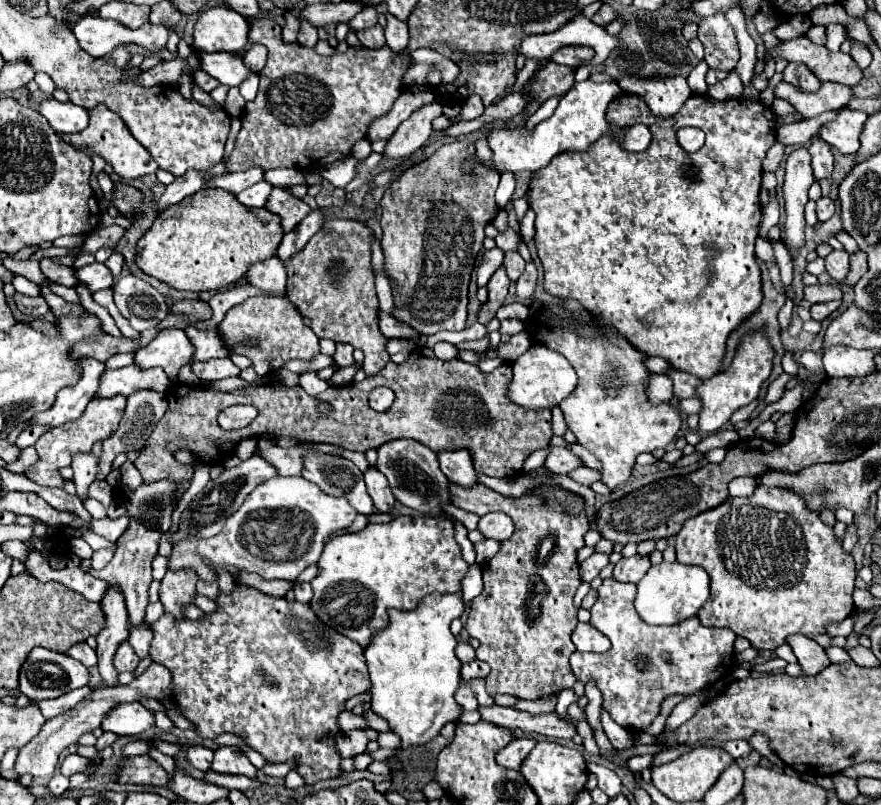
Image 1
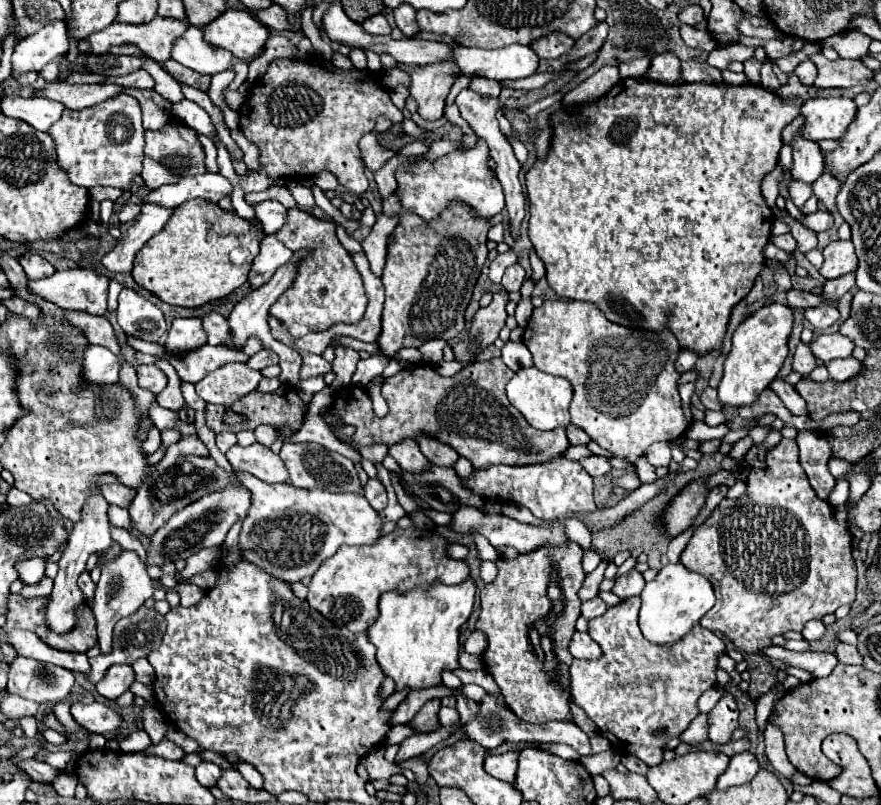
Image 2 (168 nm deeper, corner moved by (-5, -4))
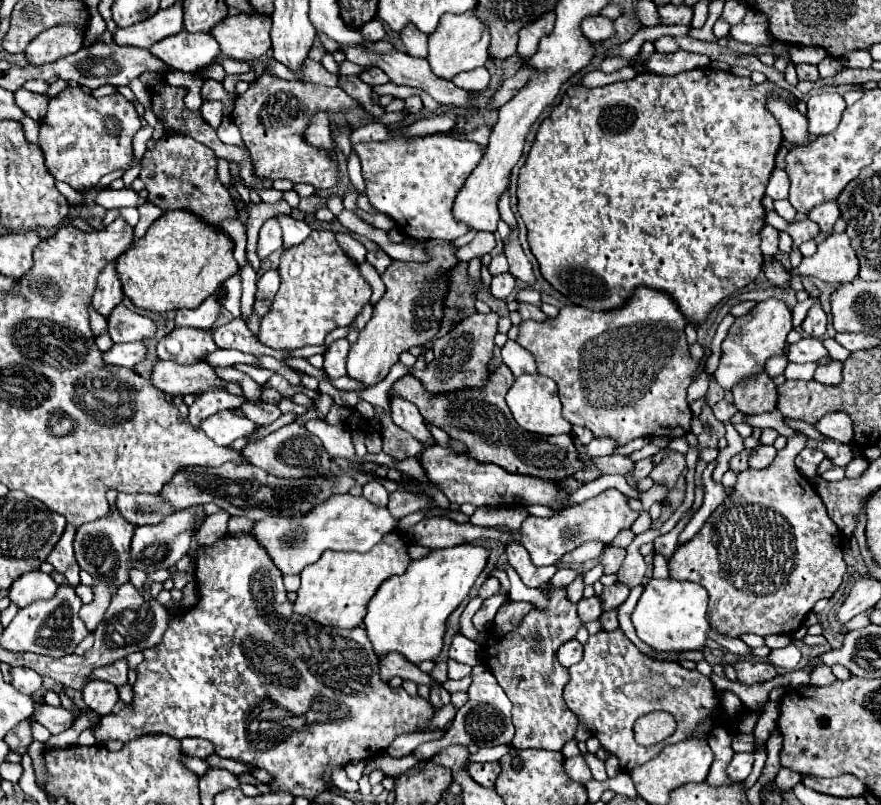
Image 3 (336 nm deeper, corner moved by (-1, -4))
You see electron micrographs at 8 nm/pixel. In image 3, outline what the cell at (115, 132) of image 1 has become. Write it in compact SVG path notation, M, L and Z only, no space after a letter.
M66 87L48 103L48 113L40 121L40 147L46 169L56 181L64 181L76 191L90 189L100 177L132 161L132 137L140 127L134 105L120 93L94 99L82 87Z

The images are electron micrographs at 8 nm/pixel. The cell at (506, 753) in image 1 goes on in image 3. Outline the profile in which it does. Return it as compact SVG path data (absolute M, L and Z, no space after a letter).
M472 763L468 765L468 775L482 787L494 787L494 779L498 777L498 763Z

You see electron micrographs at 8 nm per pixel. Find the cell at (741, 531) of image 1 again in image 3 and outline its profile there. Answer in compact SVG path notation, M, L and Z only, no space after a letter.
M802 431L794 433L792 437L788 437L788 445L778 451L774 463L762 471L754 471L754 469L746 469L738 475L738 483L736 483L736 491L734 495L726 497L722 505L716 507L716 511L706 519L704 527L684 545L680 545L676 549L676 553L670 557L668 561L668 569L670 569L670 577L672 579L680 579L680 581L692 581L692 583L700 583L708 595L710 595L710 603L708 603L708 623L710 627L714 627L718 633L730 635L730 637L740 637L742 633L754 633L754 635L792 635L798 627L802 627L806 615L812 611L814 603L818 599L830 599L836 589L842 583L842 575L846 573L846 563L842 559L842 533L838 531L838 527L834 527L832 519L826 515L826 509L822 507L822 499L818 499L818 493L814 491L814 485L800 475L800 471L794 465L796 455L806 447L806 435Z

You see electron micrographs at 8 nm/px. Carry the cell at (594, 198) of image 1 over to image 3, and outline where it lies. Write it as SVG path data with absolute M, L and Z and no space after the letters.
M714 67L684 71L674 77L638 73L630 81L612 83L600 89L586 89L582 85L570 87L562 103L542 121L530 155L518 175L518 213L528 229L530 251L540 263L542 277L572 303L594 311L622 307L638 285L664 289L674 297L680 311L696 325L700 325L708 317L710 309L722 299L750 285L758 277L764 263L760 251L760 229L766 223L762 197L774 169L774 157L782 143L782 131L778 123L774 123L774 117L766 111L766 91L770 91L770 87L774 87L772 81L754 85L748 77L736 77L730 71L720 71Z

